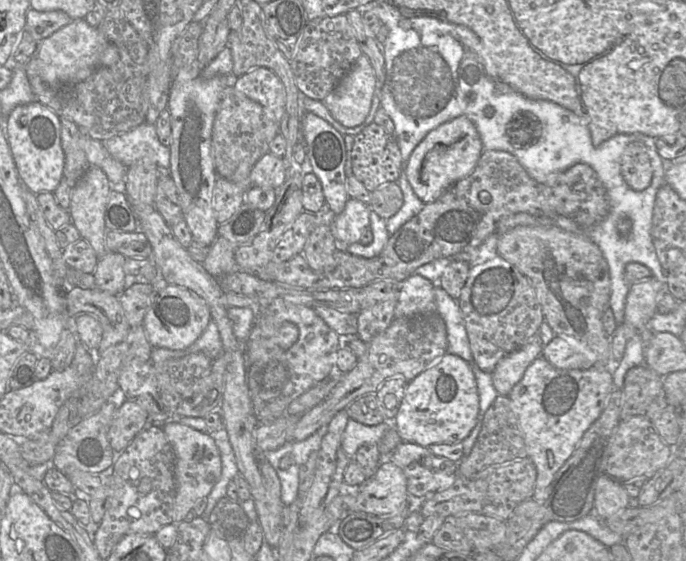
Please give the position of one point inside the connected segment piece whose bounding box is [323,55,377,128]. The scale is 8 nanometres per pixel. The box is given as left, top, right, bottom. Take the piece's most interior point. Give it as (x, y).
(349, 103)

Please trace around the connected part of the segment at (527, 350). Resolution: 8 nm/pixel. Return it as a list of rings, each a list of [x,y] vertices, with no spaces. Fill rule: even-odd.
[[[536,333],[526,345],[502,358],[492,373],[493,385],[501,396],[508,396],[523,378],[529,365],[541,356],[544,345]]]

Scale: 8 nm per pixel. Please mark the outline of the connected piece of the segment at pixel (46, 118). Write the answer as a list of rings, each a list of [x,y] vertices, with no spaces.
[[[33,102],[13,109],[6,123],[7,142],[23,186],[34,195],[53,194],[63,178],[65,161],[59,116],[46,106]]]

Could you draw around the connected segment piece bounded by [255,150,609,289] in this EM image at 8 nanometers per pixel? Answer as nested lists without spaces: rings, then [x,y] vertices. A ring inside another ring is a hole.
[[[484,150],[474,170],[436,201],[426,203],[416,216],[389,236],[388,243],[377,257],[363,258],[339,249],[322,271],[313,271],[304,256],[299,254],[283,263],[269,262],[255,274],[265,281],[306,289],[363,288],[382,279],[403,282],[422,265],[480,246],[497,231],[500,220],[510,215],[565,216],[582,228],[591,228],[603,221],[608,212],[606,190],[589,165],[577,163],[541,183],[533,179],[512,154]]]

